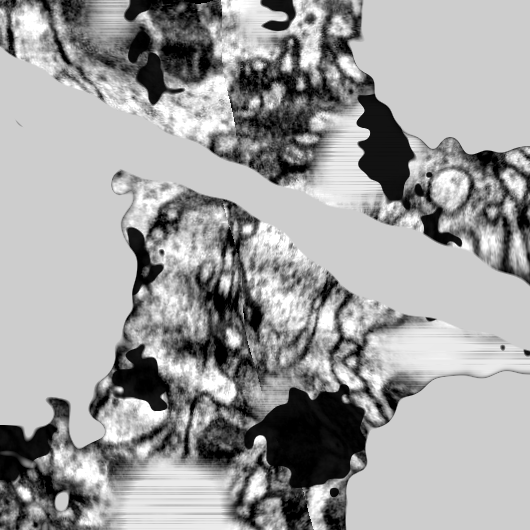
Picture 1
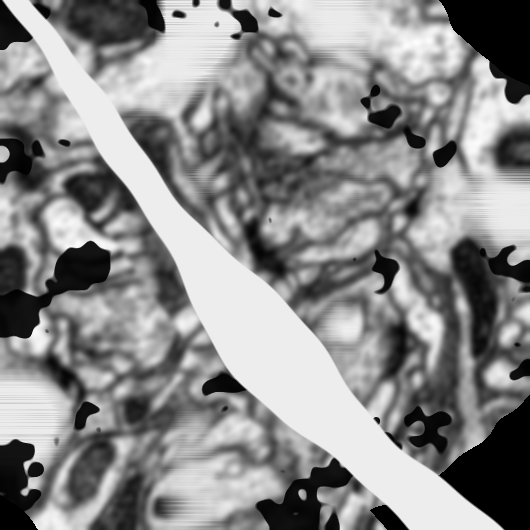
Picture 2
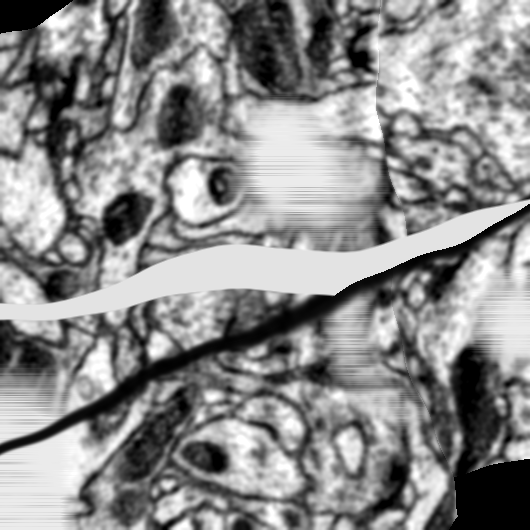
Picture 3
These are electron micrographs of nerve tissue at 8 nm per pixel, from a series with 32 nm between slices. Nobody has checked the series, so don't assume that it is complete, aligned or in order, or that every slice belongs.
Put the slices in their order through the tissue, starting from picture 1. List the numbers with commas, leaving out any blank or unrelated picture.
1, 3, 2

